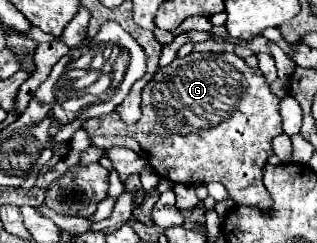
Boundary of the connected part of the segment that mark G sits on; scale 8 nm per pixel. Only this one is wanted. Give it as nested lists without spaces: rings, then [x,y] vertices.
[[[191,52],[185,58],[175,58],[171,66],[155,72],[153,80],[147,84],[149,92],[153,92],[153,108],[149,108],[149,96],[143,92],[141,110],[143,116],[135,126],[127,126],[121,118],[111,112],[101,118],[89,118],[85,128],[93,136],[131,136],[139,142],[141,150],[147,154],[153,170],[163,178],[187,186],[207,184],[211,180],[221,182],[229,196],[243,206],[257,206],[261,210],[269,210],[273,206],[269,192],[263,184],[263,166],[267,158],[273,154],[273,138],[283,134],[281,114],[279,114],[279,98],[271,92],[259,68],[249,68],[237,54],[213,54],[213,52]]]

